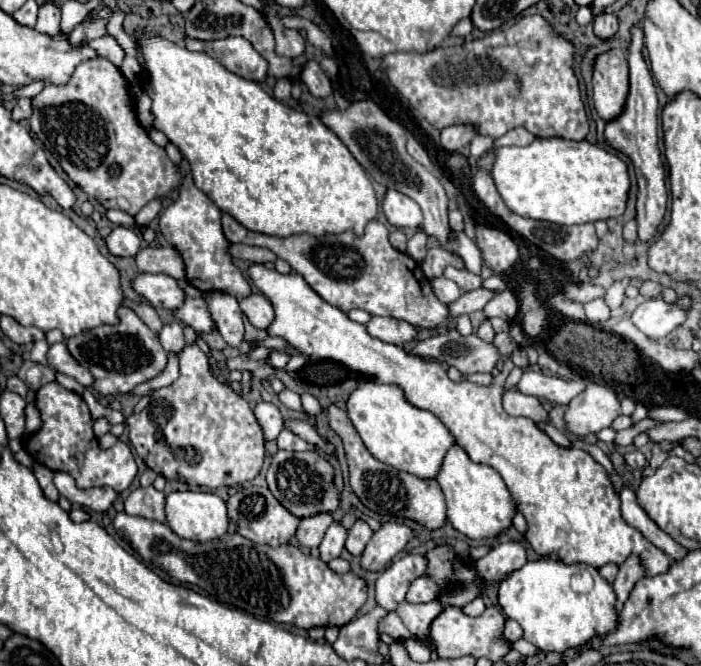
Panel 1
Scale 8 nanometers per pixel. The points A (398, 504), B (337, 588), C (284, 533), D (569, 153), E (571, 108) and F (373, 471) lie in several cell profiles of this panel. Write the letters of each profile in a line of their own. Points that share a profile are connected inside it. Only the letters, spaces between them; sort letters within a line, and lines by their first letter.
A F
B
C
D
E

